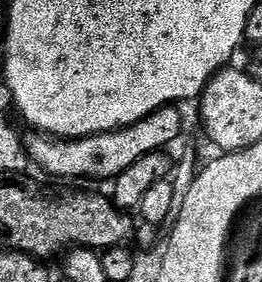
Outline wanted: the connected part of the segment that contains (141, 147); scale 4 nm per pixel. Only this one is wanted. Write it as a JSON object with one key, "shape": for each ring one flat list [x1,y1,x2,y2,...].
{"shape":[[174,107,157,109,142,121,112,133,97,133,91,137,63,139,49,135,30,135,25,138,26,154,35,166,39,165,54,177,87,177,90,181,109,182,119,177,136,159,144,155,169,150,170,144,182,133,182,117]]}

